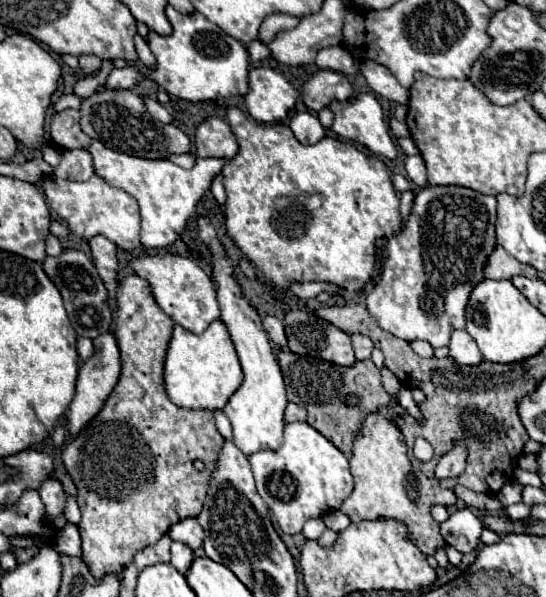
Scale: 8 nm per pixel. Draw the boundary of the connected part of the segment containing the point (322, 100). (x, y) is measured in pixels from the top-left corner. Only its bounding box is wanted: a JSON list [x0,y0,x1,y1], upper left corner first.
[303,71,353,113]

